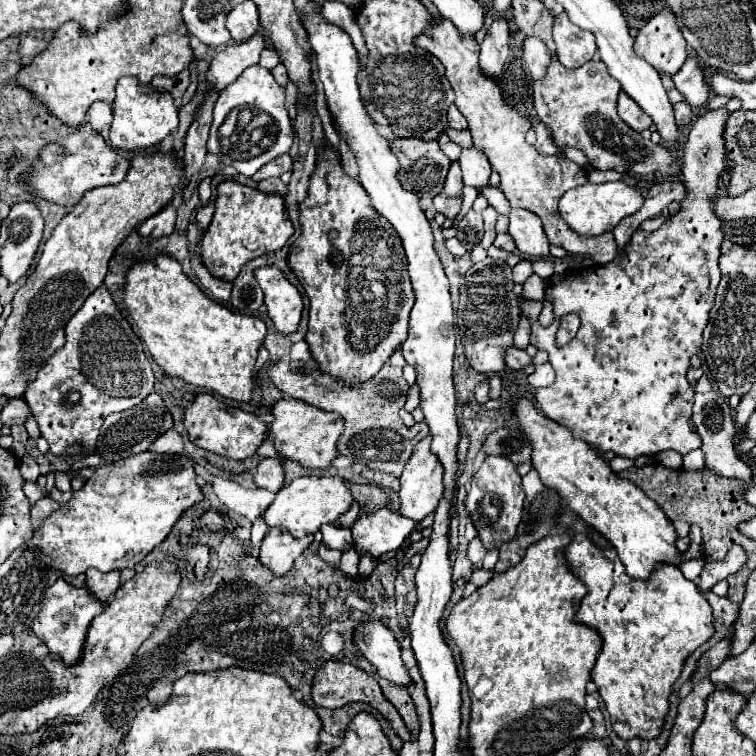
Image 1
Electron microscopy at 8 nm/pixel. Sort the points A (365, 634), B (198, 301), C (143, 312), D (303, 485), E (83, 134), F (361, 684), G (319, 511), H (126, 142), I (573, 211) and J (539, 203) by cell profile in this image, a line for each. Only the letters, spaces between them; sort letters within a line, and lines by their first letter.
A
B C
D G
E
F
H
I
J

